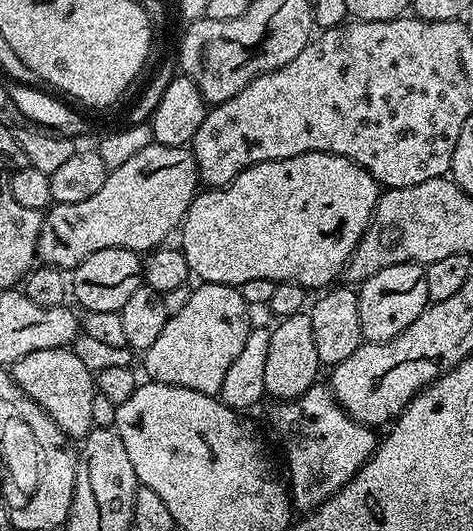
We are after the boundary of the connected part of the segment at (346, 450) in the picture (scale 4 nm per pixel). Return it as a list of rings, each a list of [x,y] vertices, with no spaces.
[[[321,383],[311,386],[298,397],[289,401],[278,400],[274,405],[277,406],[270,411],[269,421],[285,452],[285,465],[289,468],[287,486],[292,497],[292,508],[297,511],[312,511],[331,499],[331,495],[338,493],[365,466],[369,456],[377,450],[378,434],[373,434],[376,432],[370,426],[361,425],[349,416],[333,398],[333,392]]]

